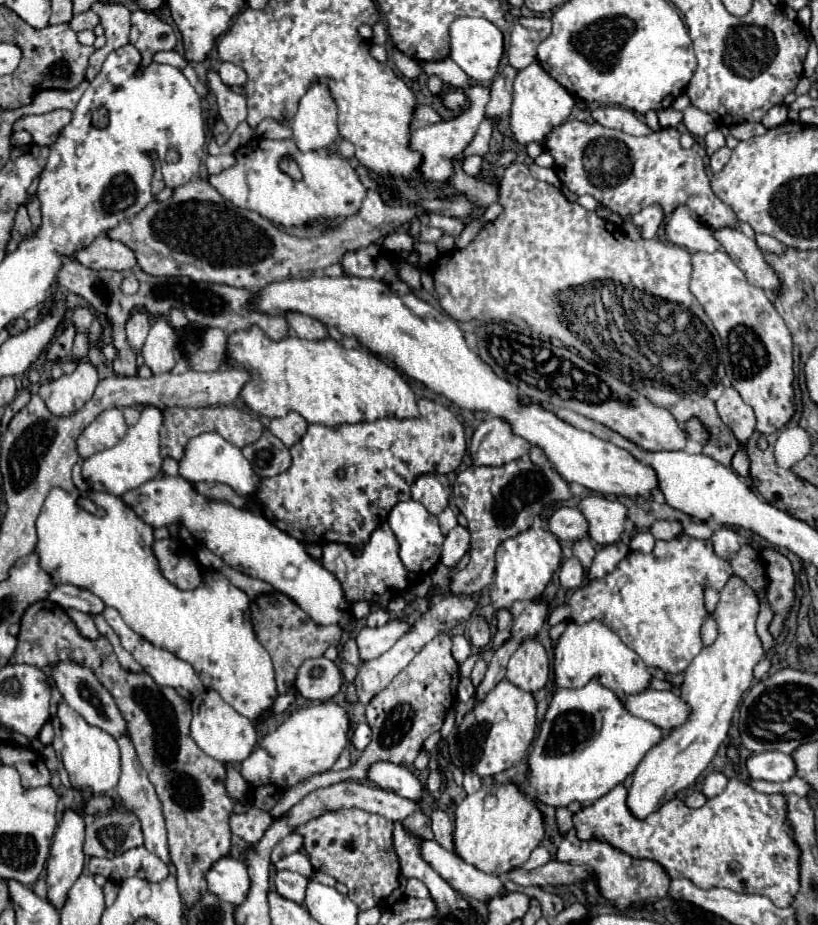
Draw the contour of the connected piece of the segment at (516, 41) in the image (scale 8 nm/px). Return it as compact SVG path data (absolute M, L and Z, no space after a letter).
M521 17L511 29L509 65L517 71L525 69L537 59L537 45L551 33L551 21L545 17Z

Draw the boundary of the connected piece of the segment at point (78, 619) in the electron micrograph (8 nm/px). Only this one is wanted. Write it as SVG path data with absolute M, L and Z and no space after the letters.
M69 609L67 615L73 619L73 623L77 625L79 633L81 633L83 637L87 637L87 639L97 639L97 637L99 637L99 631L97 631L91 615L81 613L81 611L75 611L75 609Z

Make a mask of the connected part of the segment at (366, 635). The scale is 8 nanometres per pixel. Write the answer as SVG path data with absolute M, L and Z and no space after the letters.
M391 621L383 627L363 627L359 633L357 633L357 647L361 649L359 655L361 655L361 661L369 661L369 659L375 659L379 655L383 655L385 651L389 651L395 641L407 633L411 627L405 623L405 621Z

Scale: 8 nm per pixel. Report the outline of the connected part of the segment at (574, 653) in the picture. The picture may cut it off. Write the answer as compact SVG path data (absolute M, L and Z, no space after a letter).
M573 621L567 623L567 629L559 637L557 649L553 653L553 671L557 687L585 687L593 677L599 677L603 685L613 689L619 697L637 695L649 689L651 671L641 661L641 657L629 649L617 633L605 627L599 621L591 621L585 625L577 625Z

